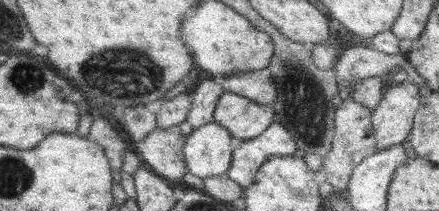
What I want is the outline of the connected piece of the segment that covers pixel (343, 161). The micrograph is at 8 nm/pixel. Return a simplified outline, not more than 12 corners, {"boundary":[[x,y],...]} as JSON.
{"boundary":[[343,99],[324,156],[326,182],[346,191],[354,168],[376,152],[372,110]]}

